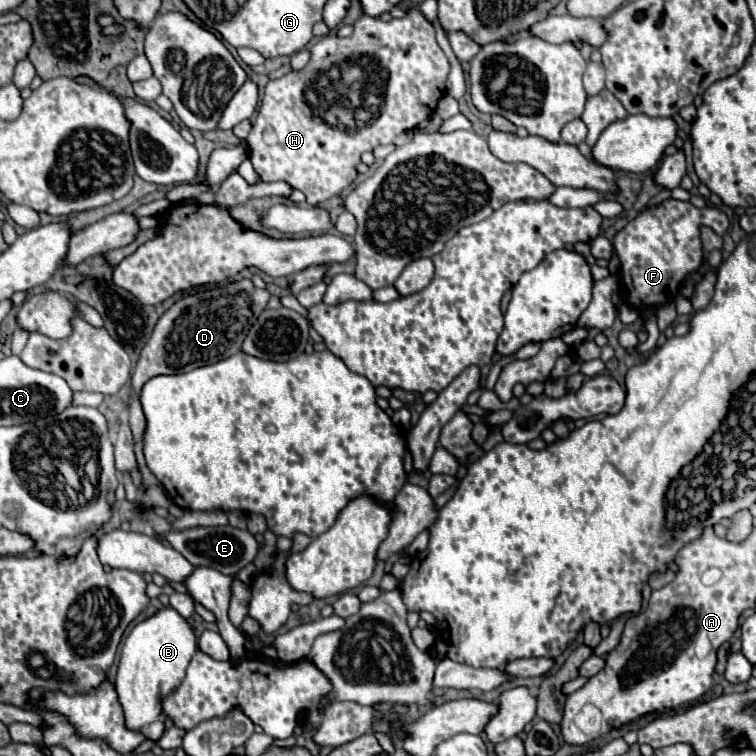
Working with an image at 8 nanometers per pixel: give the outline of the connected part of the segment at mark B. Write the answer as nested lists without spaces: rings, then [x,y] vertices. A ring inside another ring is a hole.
[[[163,607],[155,615],[137,623],[125,639],[121,651],[121,663],[115,677],[119,701],[125,711],[125,723],[129,729],[141,731],[147,739],[161,739],[161,699],[181,683],[191,657],[197,651],[197,637],[193,627],[173,607]]]

